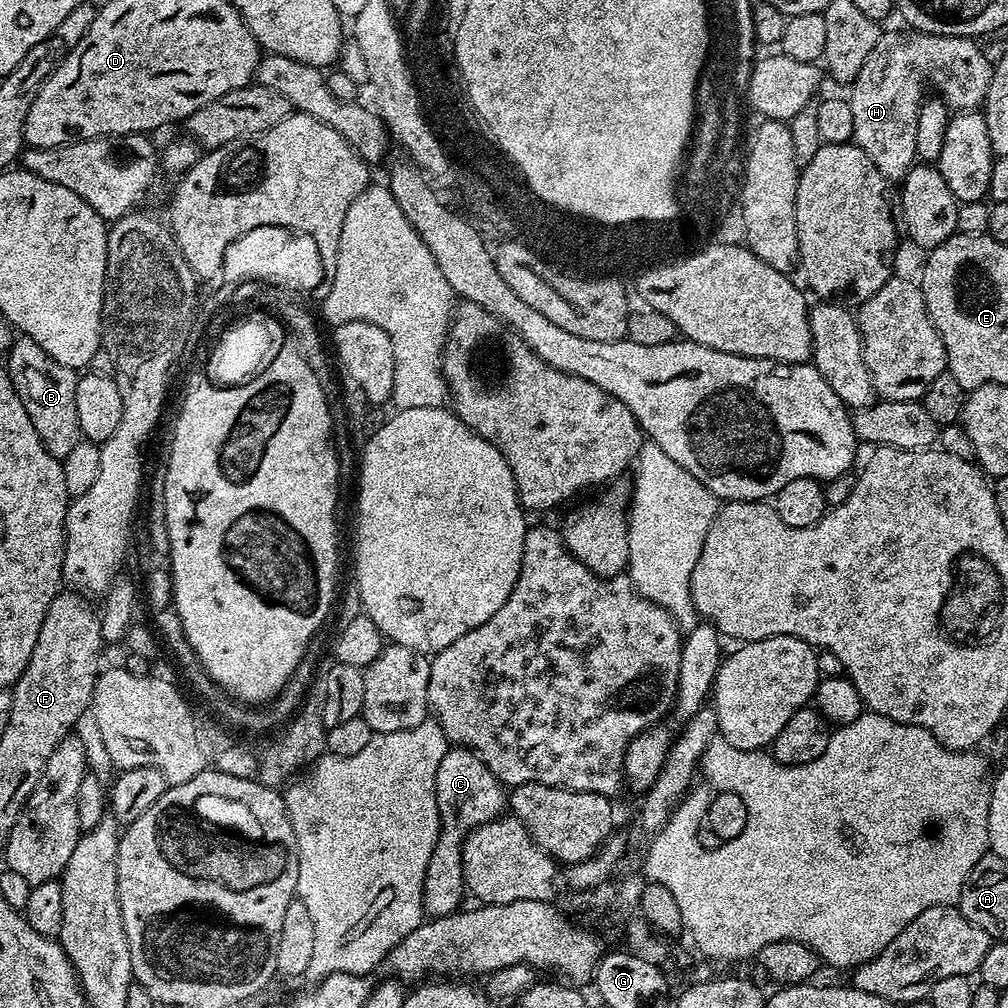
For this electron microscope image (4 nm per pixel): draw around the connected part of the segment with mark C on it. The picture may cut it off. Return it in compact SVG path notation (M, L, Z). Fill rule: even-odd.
M452 746L442 762L438 762L436 801L440 833L434 846L434 854L430 854L430 866L426 866L424 879L424 915L428 918L449 916L463 905L460 903L466 897L466 889L462 874L462 846L479 824L490 822L505 811L506 792L475 752L469 748Z

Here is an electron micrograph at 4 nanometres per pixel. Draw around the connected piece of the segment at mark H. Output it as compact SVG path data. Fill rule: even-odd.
M908 30L904 32L885 31L878 38L878 46L870 50L870 58L862 62L858 78L853 80L846 99L854 114L854 134L852 140L878 166L878 170L889 182L903 181L904 175L917 163L914 134L918 134L918 114L926 99L924 87L928 80L937 97L952 110L976 110L983 105L990 90L993 61L979 48L977 41L970 36L932 36L928 32Z

